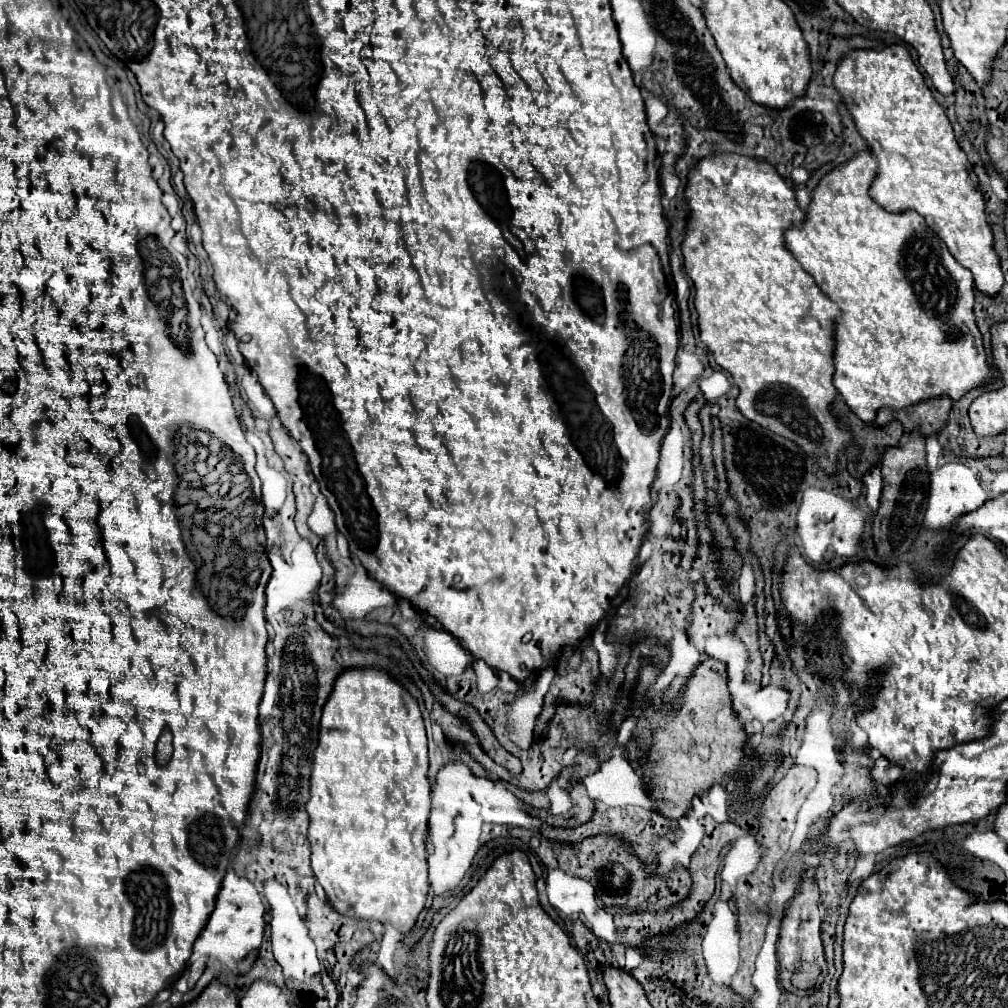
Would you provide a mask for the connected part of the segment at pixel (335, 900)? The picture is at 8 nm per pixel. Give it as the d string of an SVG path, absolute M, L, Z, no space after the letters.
M352 669L344 671L334 685L334 691L324 705L322 721L320 721L320 741L314 751L314 765L312 765L312 779L310 779L310 801L306 803L306 811L310 815L308 827L308 841L312 845L312 871L326 891L330 905L348 917L362 919L362 921L378 921L378 923L392 923L402 935L408 935L426 905L428 895L428 865L426 865L426 831L428 831L428 815L430 815L430 783L428 783L428 745L426 745L426 731L422 723L422 713L418 703L412 695L392 681L392 677L384 671L376 669Z

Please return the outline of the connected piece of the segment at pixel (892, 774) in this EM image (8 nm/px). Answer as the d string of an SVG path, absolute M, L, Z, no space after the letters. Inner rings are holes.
M880 757L874 763L874 767L872 767L872 781L876 785L892 787L898 779L902 779L902 769L898 769L896 765L892 765L886 757Z

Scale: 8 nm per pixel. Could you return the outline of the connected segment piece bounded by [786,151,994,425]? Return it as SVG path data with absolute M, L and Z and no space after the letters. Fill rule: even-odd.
M860 151L820 181L806 221L786 231L786 245L792 255L842 311L842 317L836 321L834 385L846 405L868 425L874 423L882 407L904 409L936 397L958 401L964 393L994 383L974 317L972 273L958 265L944 243L928 229L924 217L912 211L890 215L876 205L870 197L874 179L876 159Z

